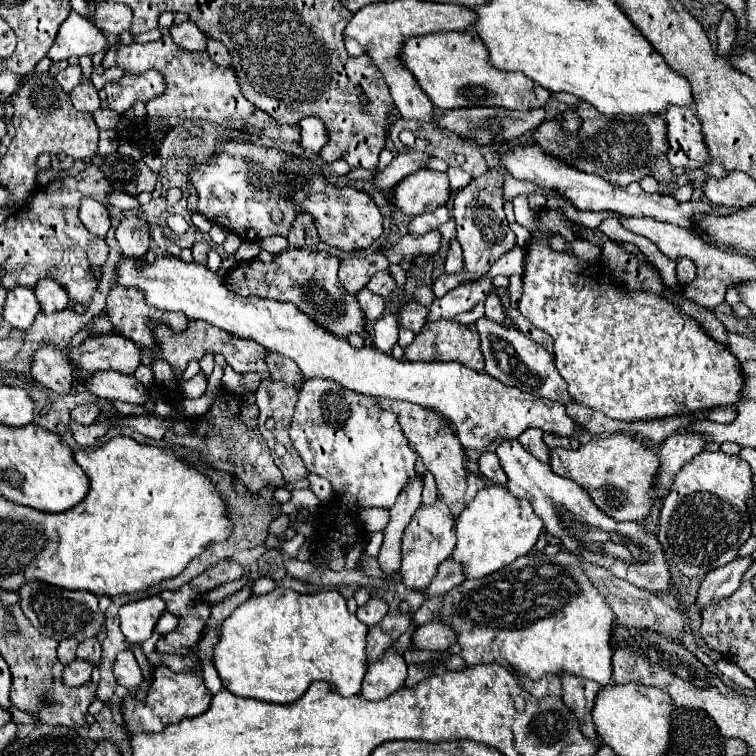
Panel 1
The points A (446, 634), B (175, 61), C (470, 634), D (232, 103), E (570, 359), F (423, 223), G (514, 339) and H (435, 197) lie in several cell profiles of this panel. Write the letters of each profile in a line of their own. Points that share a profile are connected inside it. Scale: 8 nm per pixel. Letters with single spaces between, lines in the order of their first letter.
A
B D
C
E
F
G
H

